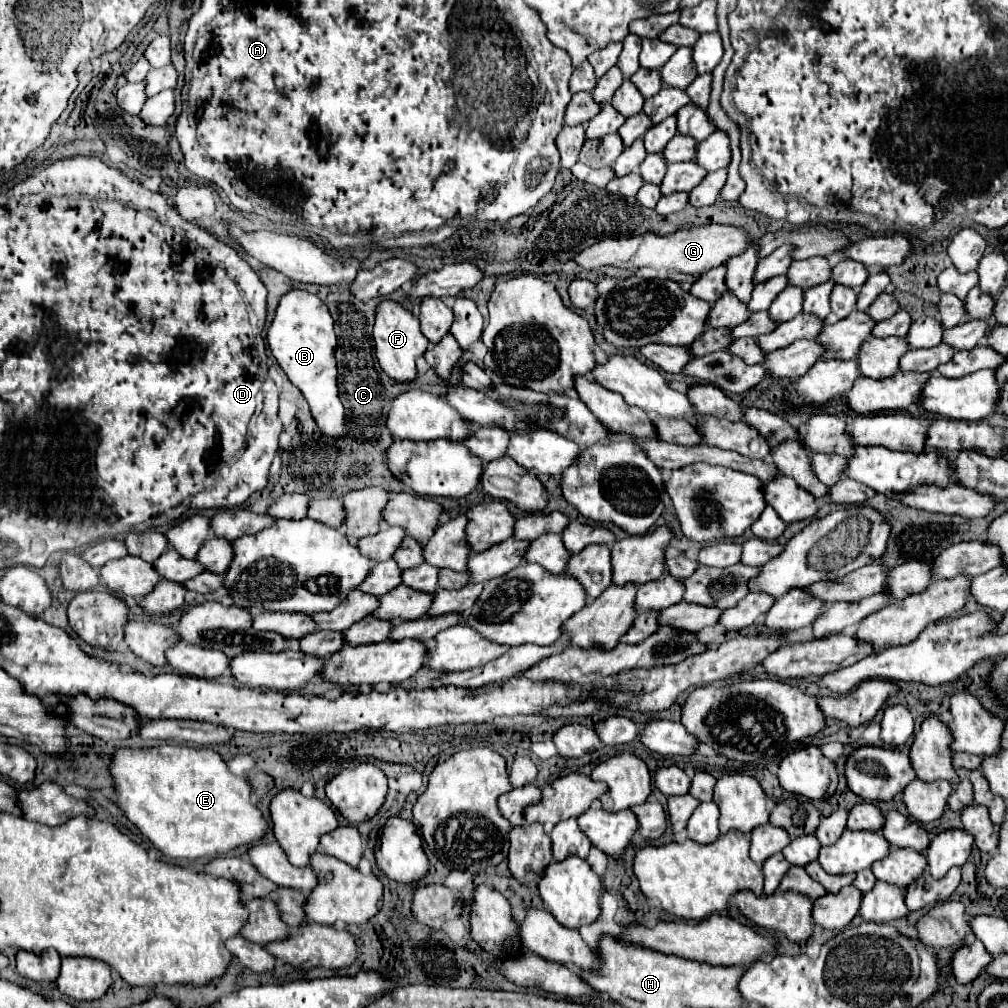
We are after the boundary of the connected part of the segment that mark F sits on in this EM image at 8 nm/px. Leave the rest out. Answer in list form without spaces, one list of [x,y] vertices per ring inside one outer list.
[[[383,301],[377,309],[377,321],[373,327],[373,341],[375,341],[375,355],[379,359],[381,369],[399,383],[409,383],[417,377],[417,359],[427,351],[429,341],[423,337],[419,329],[419,319],[403,309],[395,301]]]

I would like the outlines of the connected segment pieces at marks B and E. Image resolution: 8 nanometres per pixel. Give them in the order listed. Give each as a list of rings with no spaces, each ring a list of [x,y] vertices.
[[[293,289],[287,295],[283,295],[275,319],[269,327],[267,341],[279,367],[285,371],[289,381],[303,393],[303,397],[311,405],[319,429],[329,437],[343,435],[345,409],[337,389],[337,361],[335,361],[337,337],[333,331],[333,317],[323,305],[323,301],[317,295],[301,289]]]
[[[161,745],[155,749],[117,749],[111,775],[115,777],[115,793],[119,807],[131,823],[167,857],[175,859],[213,859],[221,853],[229,853],[241,845],[253,845],[267,833],[267,819],[259,807],[251,801],[251,785],[247,779],[229,771],[223,757],[207,747],[187,745]]]

